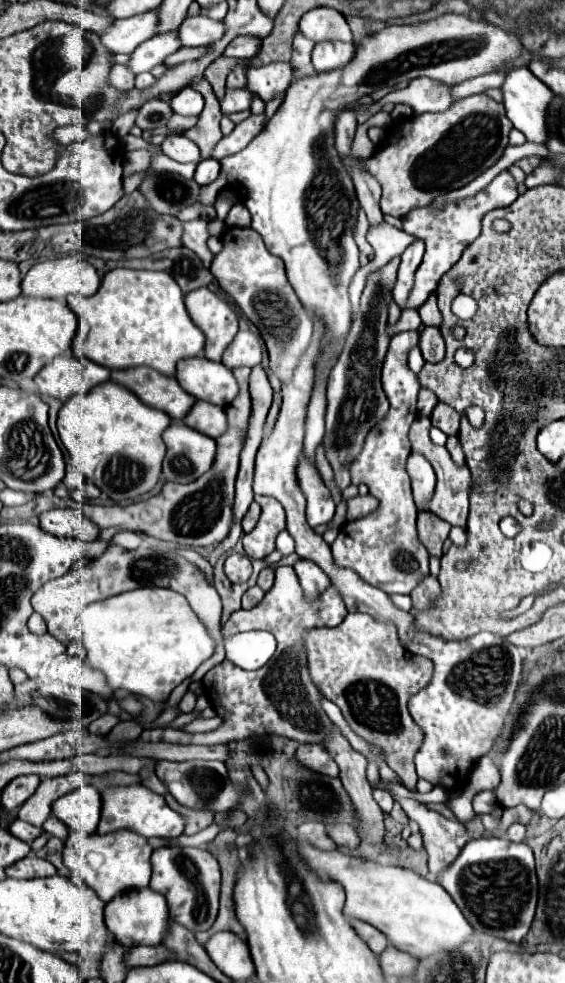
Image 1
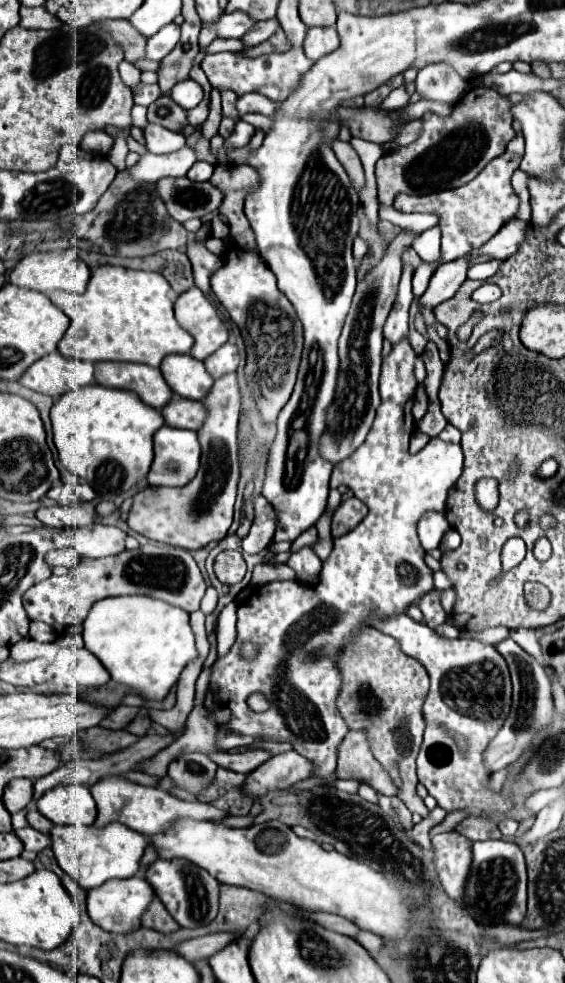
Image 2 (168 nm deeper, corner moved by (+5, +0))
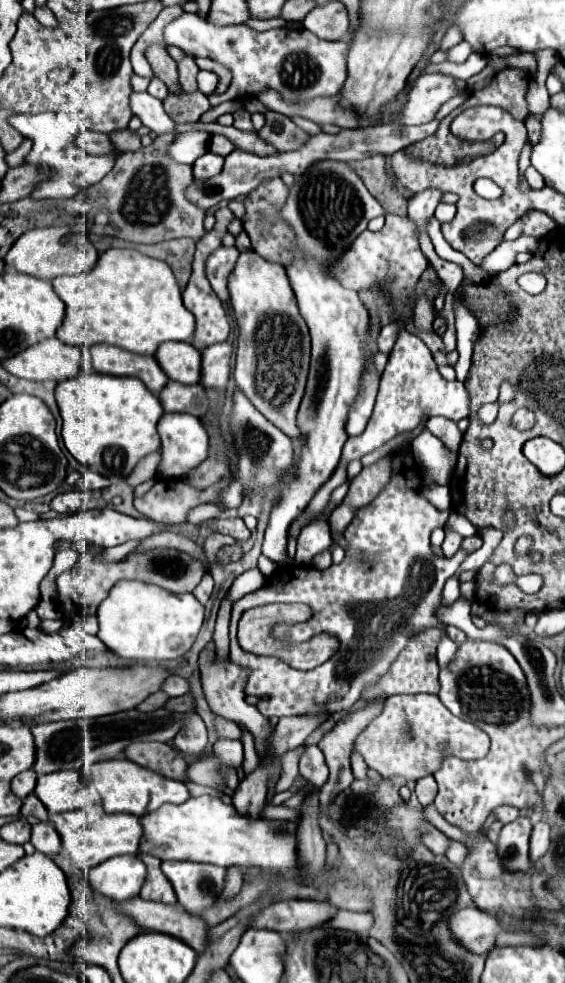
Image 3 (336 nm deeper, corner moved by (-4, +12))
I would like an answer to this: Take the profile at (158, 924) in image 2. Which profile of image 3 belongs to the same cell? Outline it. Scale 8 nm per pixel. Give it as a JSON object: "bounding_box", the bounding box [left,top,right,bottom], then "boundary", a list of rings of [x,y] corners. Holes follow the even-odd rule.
{"bounding_box":[140,855,176,903],"boundary":[[[140,855],[148,873],[144,887],[140,889],[140,897],[146,901],[160,901],[160,903],[176,903],[176,893],[172,891],[172,885],[160,871],[160,859],[152,855]]]}

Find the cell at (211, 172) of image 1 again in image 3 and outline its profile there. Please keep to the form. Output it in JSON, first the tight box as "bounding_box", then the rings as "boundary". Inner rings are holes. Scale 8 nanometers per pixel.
{"bounding_box":[194,153,224,179],"boundary":[[[206,153],[200,159],[196,159],[194,177],[196,179],[210,179],[212,175],[218,175],[222,171],[222,165],[224,165],[224,157],[214,155],[214,153]]]}

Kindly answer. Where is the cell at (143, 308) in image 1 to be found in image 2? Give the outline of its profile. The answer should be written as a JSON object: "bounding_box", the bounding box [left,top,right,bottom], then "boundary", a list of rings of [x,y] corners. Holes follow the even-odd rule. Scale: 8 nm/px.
{"bounding_box":[49,267,193,367],"boundary":[[[99,267],[83,295],[69,291],[53,291],[49,299],[69,319],[69,337],[73,337],[71,353],[81,361],[129,361],[159,367],[165,355],[189,353],[193,337],[177,323],[173,315],[175,291],[163,275],[151,271],[133,271],[123,267]]]}

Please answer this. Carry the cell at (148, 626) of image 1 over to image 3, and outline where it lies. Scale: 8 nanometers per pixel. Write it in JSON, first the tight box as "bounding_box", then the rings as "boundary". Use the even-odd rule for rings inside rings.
{"bounding_box":[98,581,204,663],"boundary":[[[118,581],[98,607],[98,637],[116,655],[140,663],[166,661],[184,655],[204,621],[204,605],[192,595],[174,595],[144,581]]]}

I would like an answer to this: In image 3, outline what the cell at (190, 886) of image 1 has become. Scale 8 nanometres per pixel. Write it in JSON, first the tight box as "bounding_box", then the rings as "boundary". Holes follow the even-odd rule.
{"bounding_box":[162,861,226,913],"boundary":[[[164,861],[162,871],[172,883],[178,903],[190,913],[202,913],[218,901],[226,875],[224,867],[192,861]]]}

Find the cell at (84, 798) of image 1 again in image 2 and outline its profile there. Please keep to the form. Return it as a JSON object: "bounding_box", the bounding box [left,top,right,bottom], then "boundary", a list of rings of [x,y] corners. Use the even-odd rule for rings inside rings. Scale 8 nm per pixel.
{"bounding_box":[37,785,97,825],"boundary":[[[59,785],[37,801],[37,809],[55,825],[93,825],[97,815],[85,785]]]}

